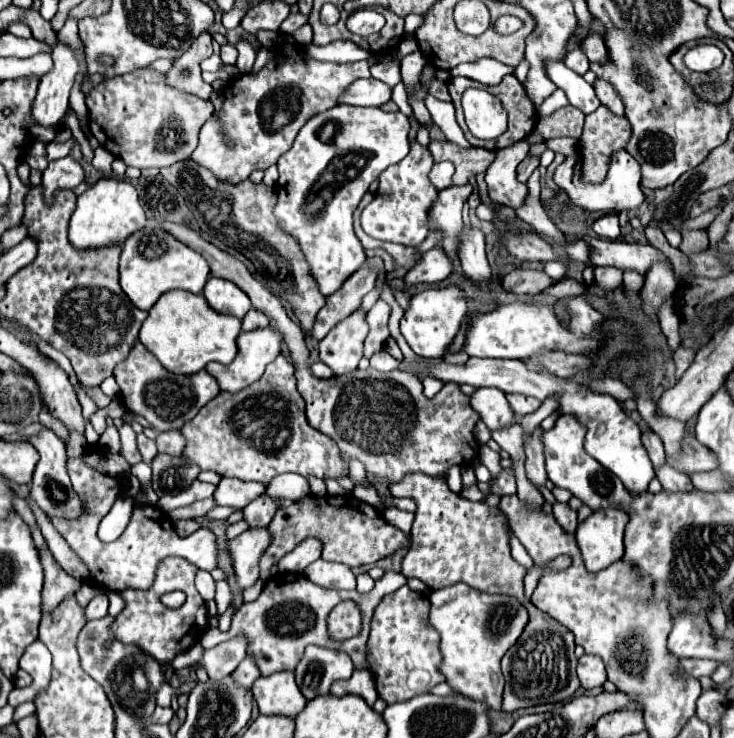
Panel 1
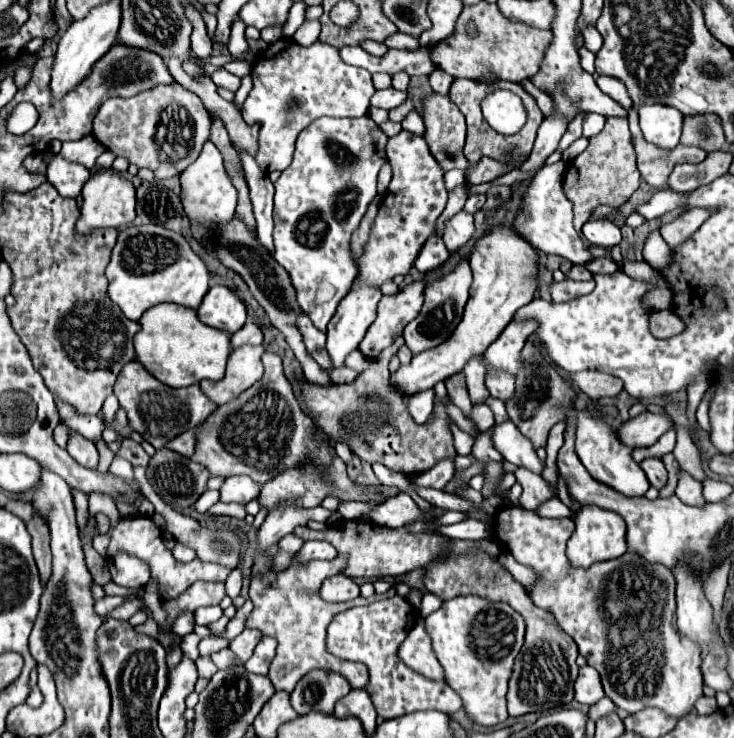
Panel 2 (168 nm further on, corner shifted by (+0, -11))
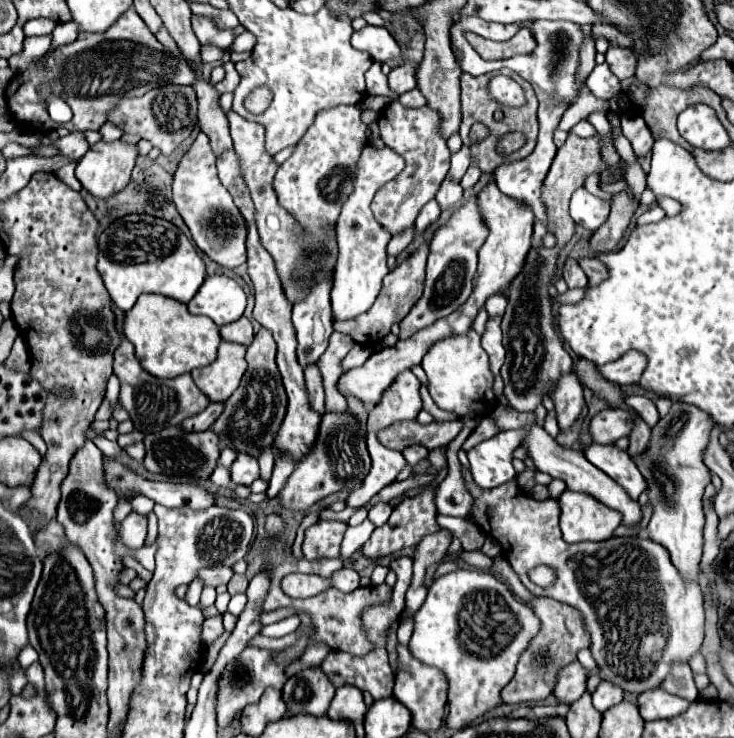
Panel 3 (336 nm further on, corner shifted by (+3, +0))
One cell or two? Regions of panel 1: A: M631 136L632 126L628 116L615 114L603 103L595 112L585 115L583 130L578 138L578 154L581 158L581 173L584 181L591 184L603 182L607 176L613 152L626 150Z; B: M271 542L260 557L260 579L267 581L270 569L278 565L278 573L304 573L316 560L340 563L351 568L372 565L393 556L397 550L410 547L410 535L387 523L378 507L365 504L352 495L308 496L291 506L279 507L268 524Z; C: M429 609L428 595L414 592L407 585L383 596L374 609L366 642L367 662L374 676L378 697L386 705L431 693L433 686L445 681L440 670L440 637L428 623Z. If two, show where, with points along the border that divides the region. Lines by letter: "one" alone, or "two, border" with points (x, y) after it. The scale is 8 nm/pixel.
A: one
B: two, border (322, 558), (322, 544), (314, 537), (306, 537), (297, 543), (277, 564)
C: one

